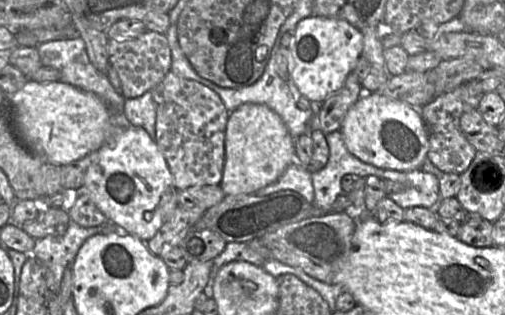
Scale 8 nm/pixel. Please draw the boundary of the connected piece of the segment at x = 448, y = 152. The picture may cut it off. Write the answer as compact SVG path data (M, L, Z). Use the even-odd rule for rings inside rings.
M462 84L448 93L435 97L423 107L417 108L428 132L427 159L443 173L462 174L478 153L461 132L459 123L463 113L478 109L483 95L477 93L471 85Z

